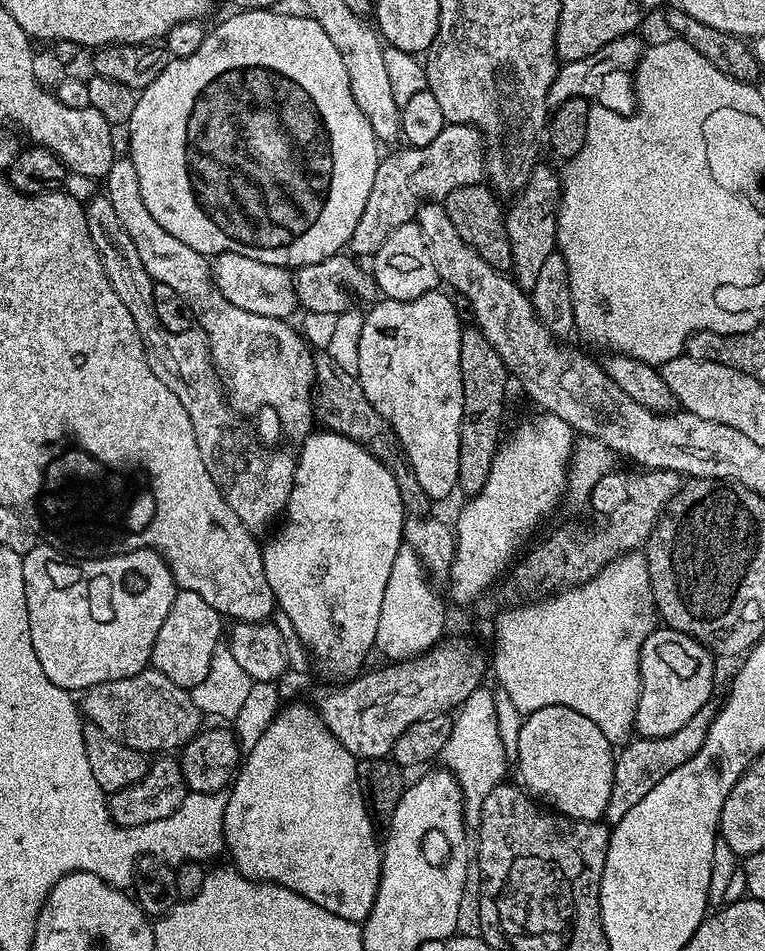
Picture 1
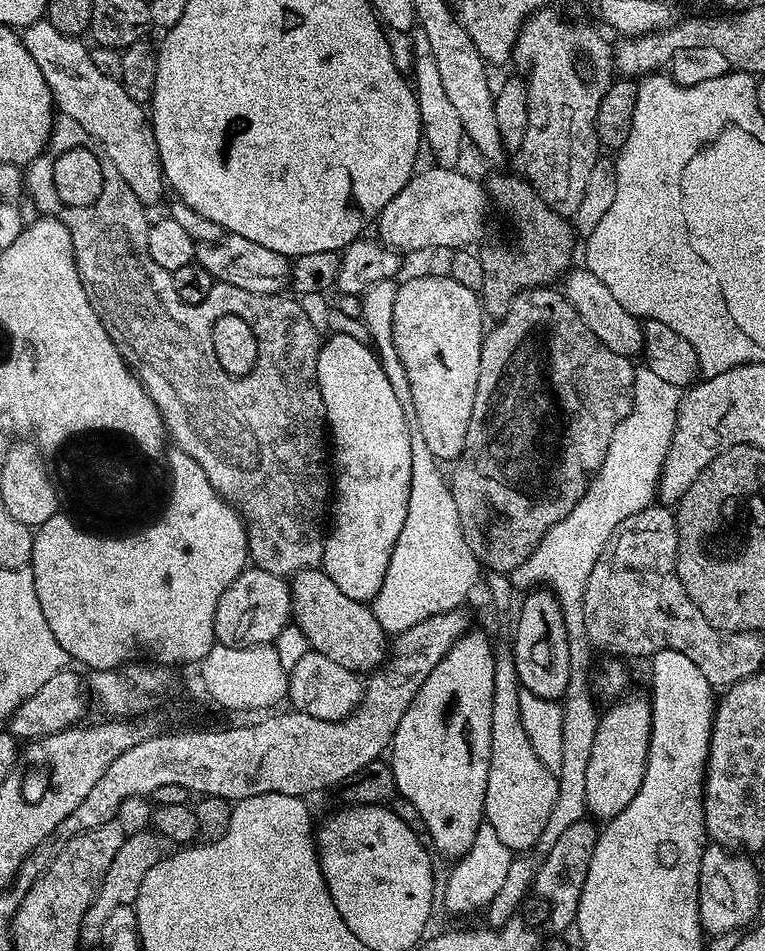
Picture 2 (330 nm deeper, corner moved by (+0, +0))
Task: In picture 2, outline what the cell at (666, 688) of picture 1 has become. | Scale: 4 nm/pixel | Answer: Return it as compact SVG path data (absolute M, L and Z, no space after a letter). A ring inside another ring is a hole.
M621 695L615 702L609 703L612 705L608 709L603 709L598 734L594 734L594 747L590 749L590 763L586 766L587 815L600 822L614 819L626 810L626 806L630 806L630 798L638 794L638 786L642 786L642 778L646 774L652 701L647 695L628 695Z

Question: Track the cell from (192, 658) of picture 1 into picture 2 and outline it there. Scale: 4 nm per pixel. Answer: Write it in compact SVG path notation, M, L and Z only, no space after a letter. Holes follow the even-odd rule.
M249 566L242 574L238 574L238 578L234 578L234 582L230 582L230 586L226 586L226 594L222 594L222 599L218 601L218 610L214 614L214 634L218 644L235 648L272 644L292 619L292 589L289 581L278 574L270 574L270 570Z

